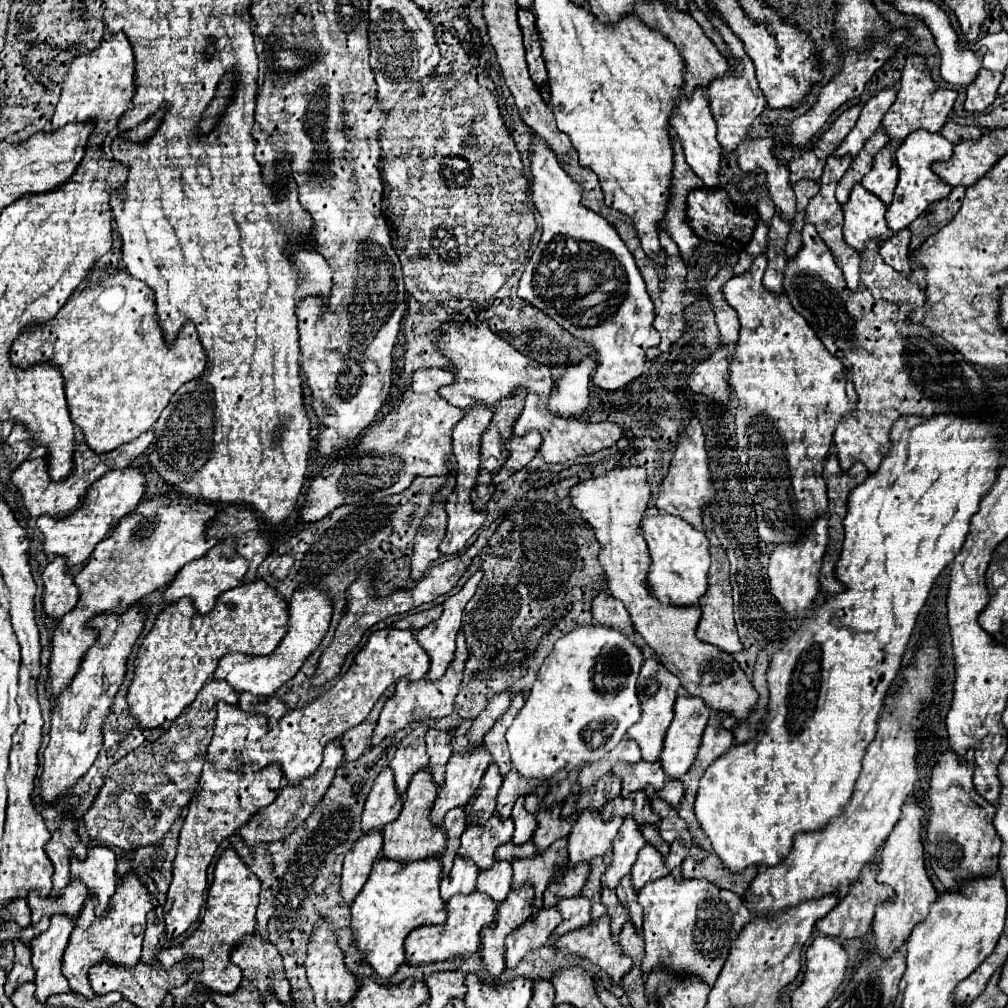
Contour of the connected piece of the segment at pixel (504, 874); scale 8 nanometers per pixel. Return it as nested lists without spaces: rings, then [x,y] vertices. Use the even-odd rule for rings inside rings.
[[[495,861],[489,871],[481,871],[477,879],[477,891],[487,893],[493,897],[497,903],[505,901],[507,893],[511,891],[511,879],[513,879],[513,869],[509,861]]]

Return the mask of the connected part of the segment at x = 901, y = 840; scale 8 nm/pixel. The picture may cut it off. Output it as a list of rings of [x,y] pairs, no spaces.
[[[907,803],[901,809],[901,817],[895,825],[895,829],[889,833],[889,839],[883,843],[881,853],[881,871],[877,875],[879,883],[887,883],[895,891],[895,899],[885,901],[877,905],[877,913],[873,919],[873,933],[877,937],[875,951],[883,957],[889,957],[911,935],[913,927],[921,923],[921,919],[927,917],[931,903],[937,899],[937,891],[931,885],[927,871],[925,871],[925,859],[923,859],[923,843],[921,843],[921,819],[923,811],[915,803]]]

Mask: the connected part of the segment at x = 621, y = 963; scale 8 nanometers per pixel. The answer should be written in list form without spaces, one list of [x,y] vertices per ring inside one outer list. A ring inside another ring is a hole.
[[[605,913],[601,915],[601,919],[595,919],[581,929],[569,931],[565,933],[565,937],[561,935],[555,941],[555,947],[561,951],[577,953],[589,959],[591,963],[597,963],[613,983],[619,983],[623,975],[629,971],[631,959],[623,955],[619,943],[613,941],[609,925],[611,917]]]

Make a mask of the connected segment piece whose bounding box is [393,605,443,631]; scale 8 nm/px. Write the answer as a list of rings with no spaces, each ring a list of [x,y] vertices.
[[[435,605],[435,607],[427,609],[427,611],[419,611],[419,613],[413,613],[413,615],[407,615],[407,617],[403,617],[403,619],[395,621],[393,628],[419,631],[419,629],[423,629],[427,623],[431,623],[433,619],[437,619],[437,617],[441,615],[441,611],[443,611],[443,607],[441,607],[441,605]]]

